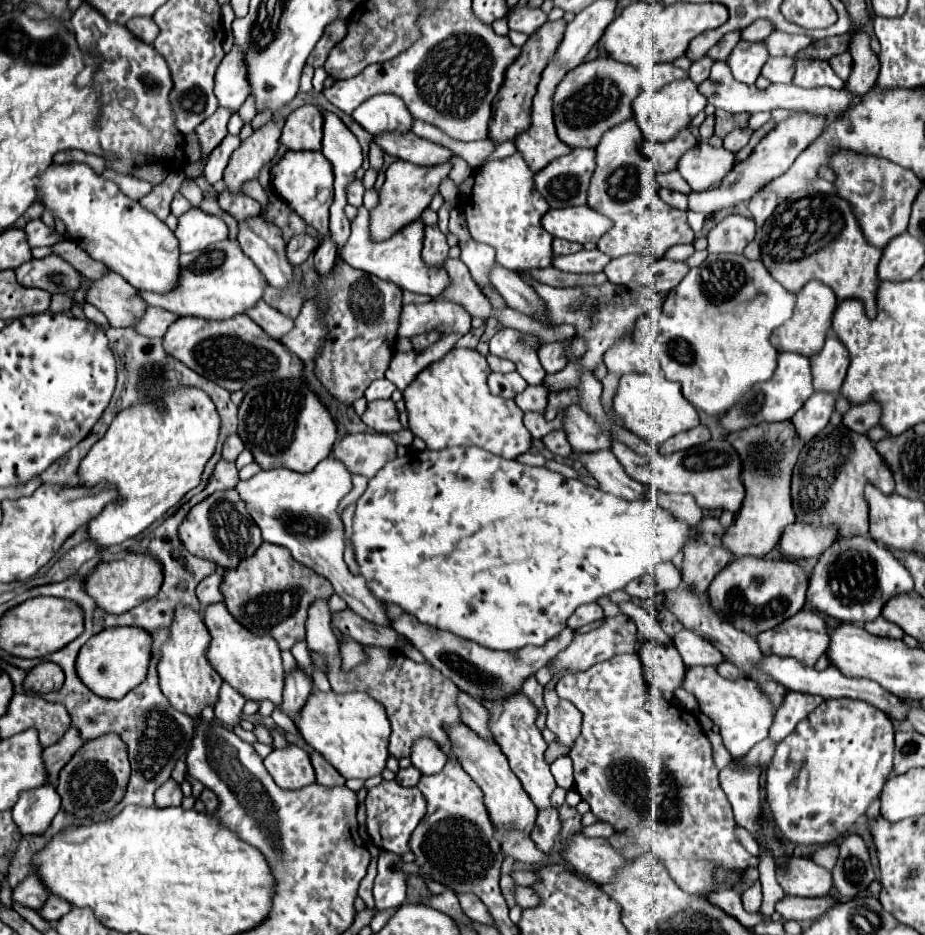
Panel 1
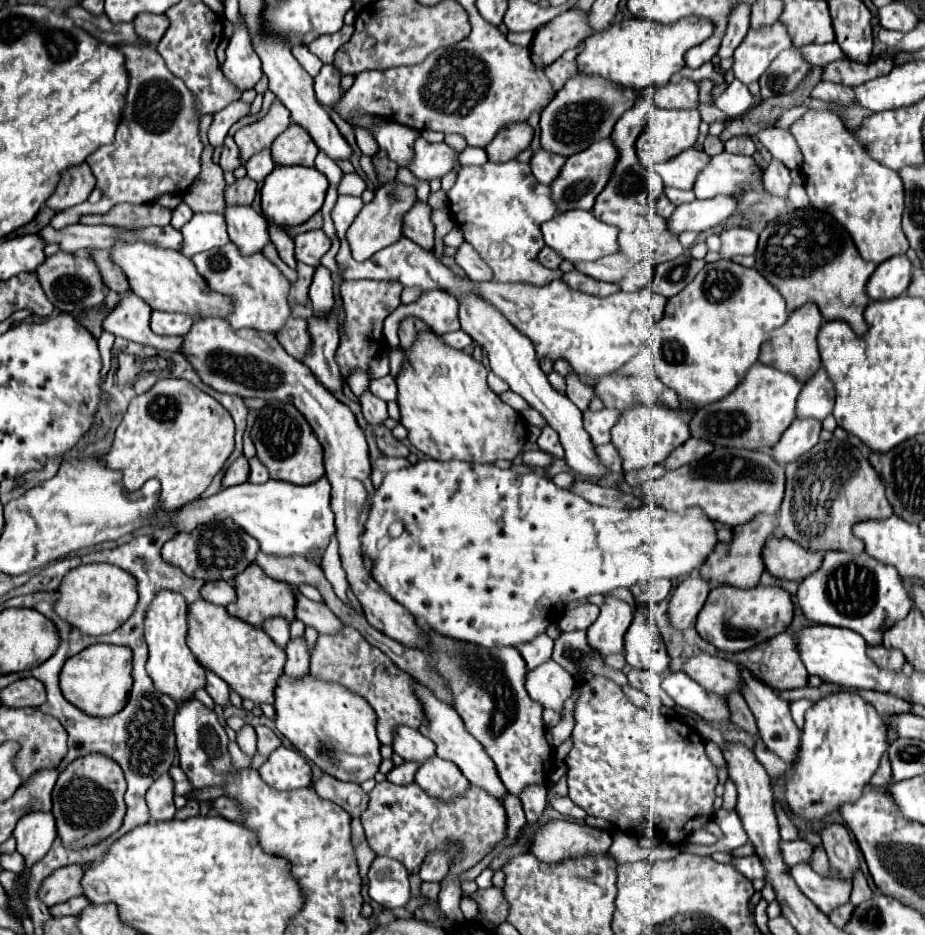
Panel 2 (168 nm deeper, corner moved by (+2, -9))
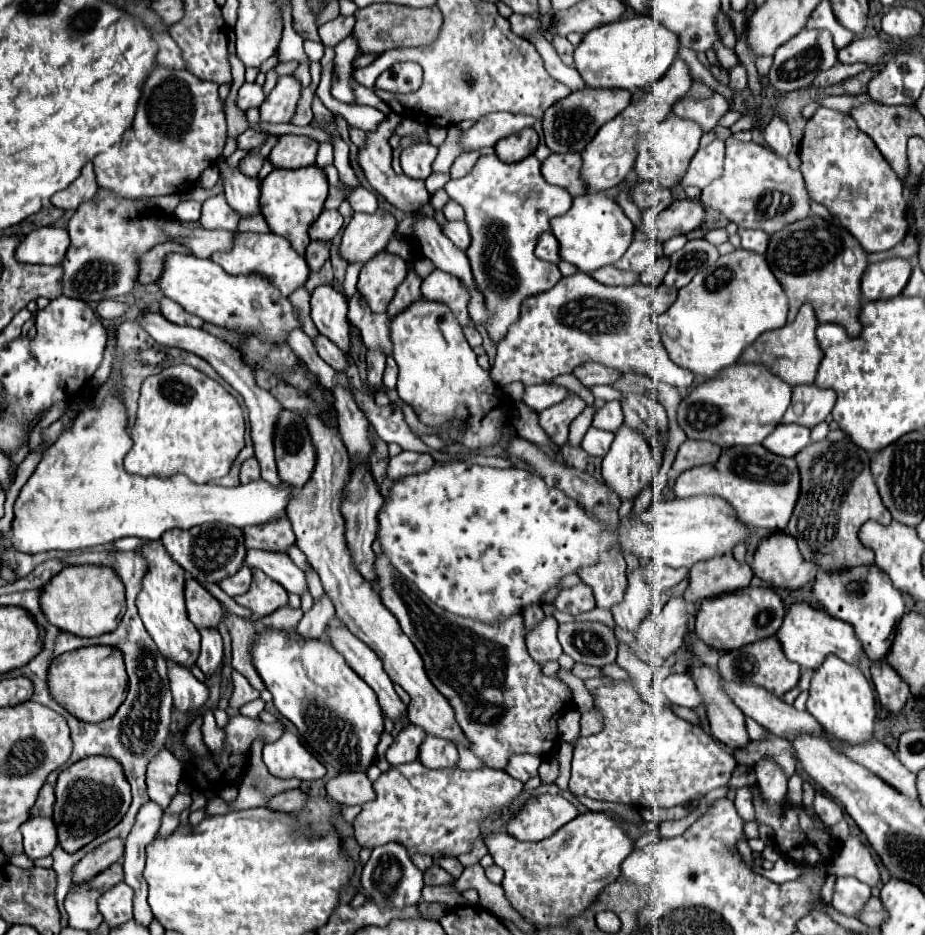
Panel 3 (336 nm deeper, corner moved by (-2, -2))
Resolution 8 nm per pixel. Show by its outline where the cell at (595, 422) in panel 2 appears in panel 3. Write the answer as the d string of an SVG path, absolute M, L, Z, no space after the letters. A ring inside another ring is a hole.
M619 401L605 403L605 407L597 409L595 419L593 419L593 427L603 429L603 431L611 431L611 433L615 433L621 423L623 423L623 411L621 411Z

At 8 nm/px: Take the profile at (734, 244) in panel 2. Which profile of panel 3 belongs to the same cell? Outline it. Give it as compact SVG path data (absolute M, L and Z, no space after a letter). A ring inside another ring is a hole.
M739 229L737 231L739 237L741 237L741 247L743 249L749 249L749 251L755 251L755 253L765 253L767 249L767 241L769 241L769 235L765 231L759 231L759 229Z

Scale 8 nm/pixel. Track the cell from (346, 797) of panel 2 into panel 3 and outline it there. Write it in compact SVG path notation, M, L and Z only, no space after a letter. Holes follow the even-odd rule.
M363 771L339 773L325 783L327 795L341 805L363 805L375 797L373 785Z

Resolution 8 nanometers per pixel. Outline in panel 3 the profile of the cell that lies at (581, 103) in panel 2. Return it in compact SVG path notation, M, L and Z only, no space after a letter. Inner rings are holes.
M585 87L581 91L573 91L569 97L557 101L543 115L543 133L545 143L553 153L577 151L581 153L585 145L595 137L599 127L617 117L631 103L631 93L625 89L595 89Z

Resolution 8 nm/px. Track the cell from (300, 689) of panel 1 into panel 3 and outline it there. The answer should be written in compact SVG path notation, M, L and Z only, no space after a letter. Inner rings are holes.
M321 597L313 603L313 607L303 615L303 619L297 625L297 635L303 639L319 639L325 633L325 627L329 623L329 617L335 615L333 603L329 603L327 597Z

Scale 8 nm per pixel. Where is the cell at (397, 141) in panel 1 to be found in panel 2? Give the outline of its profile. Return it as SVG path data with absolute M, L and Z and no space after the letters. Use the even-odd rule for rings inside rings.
M419 134L415 158L409 164L409 170L421 180L443 178L447 172L453 170L457 158L459 158L459 152L455 148L447 146L445 142L431 144Z

